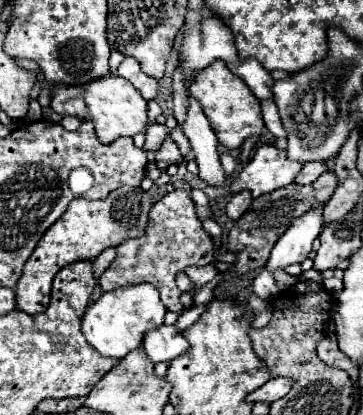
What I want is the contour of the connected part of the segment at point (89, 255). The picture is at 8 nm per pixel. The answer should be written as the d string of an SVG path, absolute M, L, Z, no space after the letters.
M122 185L120 189L112 191L108 199L88 201L88 199L74 199L68 205L68 213L56 221L48 233L44 233L40 245L36 245L28 265L24 265L24 273L16 285L16 305L20 311L28 315L44 313L50 303L50 287L54 275L74 261L94 261L98 253L108 247L118 247L126 239L134 239L144 235L148 225L148 213L152 207L152 199L140 187Z

